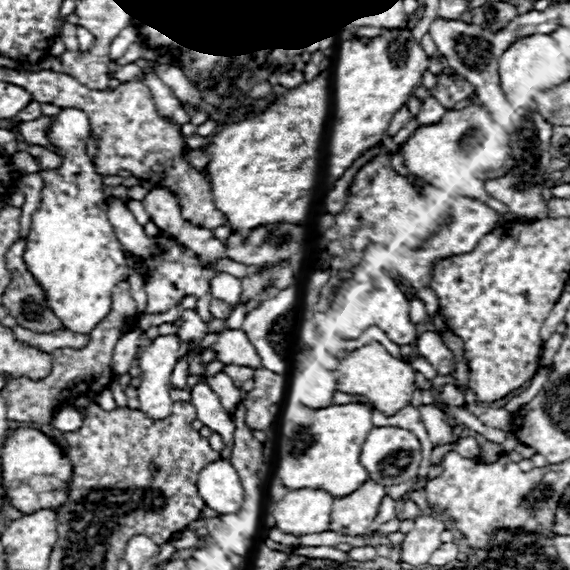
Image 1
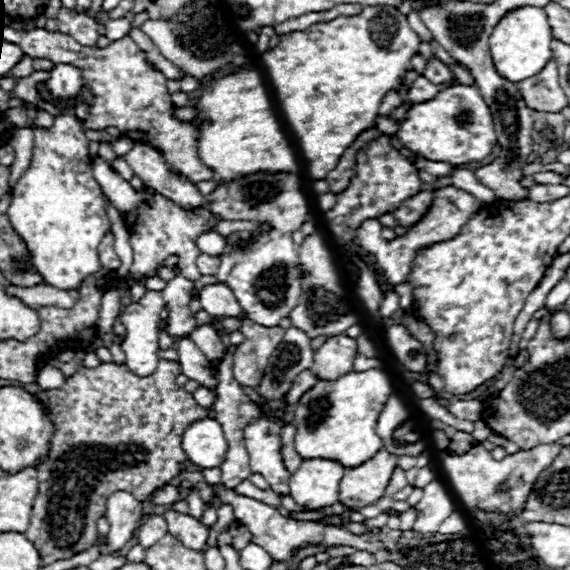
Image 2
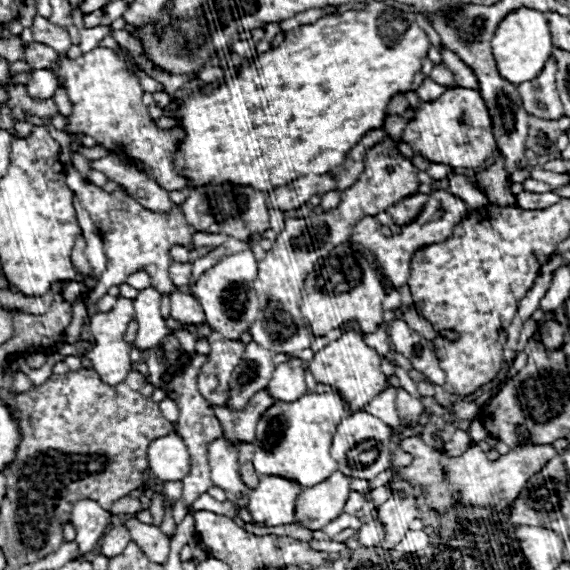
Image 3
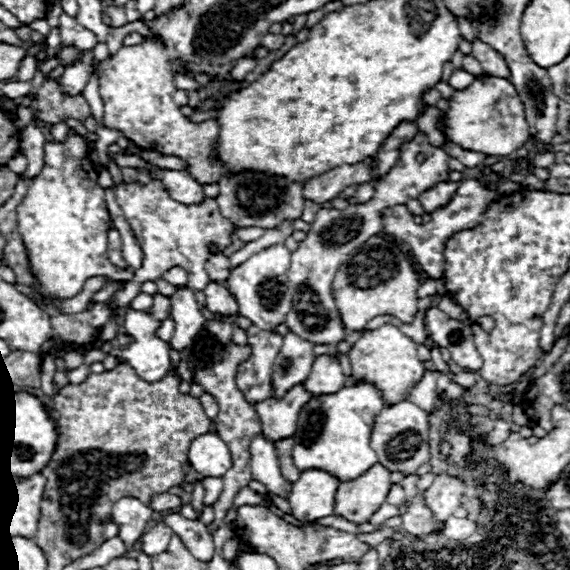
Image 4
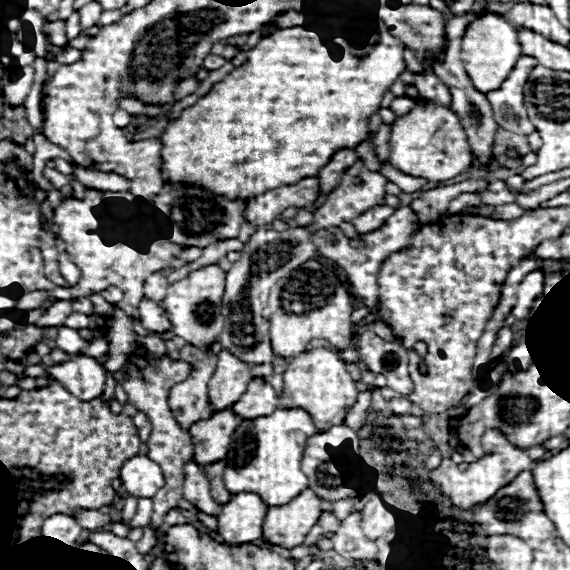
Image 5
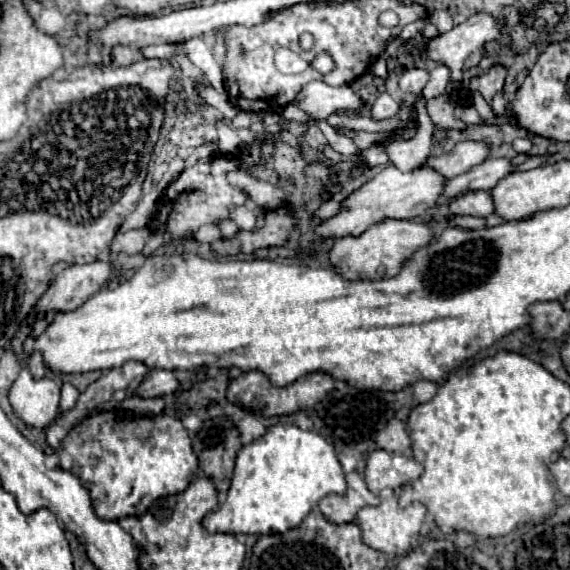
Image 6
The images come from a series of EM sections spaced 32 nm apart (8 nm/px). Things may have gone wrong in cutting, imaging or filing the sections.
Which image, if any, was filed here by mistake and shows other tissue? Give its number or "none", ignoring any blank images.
6

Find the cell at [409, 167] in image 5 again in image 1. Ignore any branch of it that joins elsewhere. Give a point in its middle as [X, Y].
[463, 153]

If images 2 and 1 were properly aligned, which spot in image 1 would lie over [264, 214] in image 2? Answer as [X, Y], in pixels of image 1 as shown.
[281, 261]

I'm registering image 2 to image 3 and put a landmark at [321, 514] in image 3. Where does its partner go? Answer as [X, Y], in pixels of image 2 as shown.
[362, 497]

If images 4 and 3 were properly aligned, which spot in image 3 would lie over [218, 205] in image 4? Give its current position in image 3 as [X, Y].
[185, 210]

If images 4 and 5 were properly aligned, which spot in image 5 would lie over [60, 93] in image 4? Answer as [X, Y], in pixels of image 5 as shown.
[0, 109]

